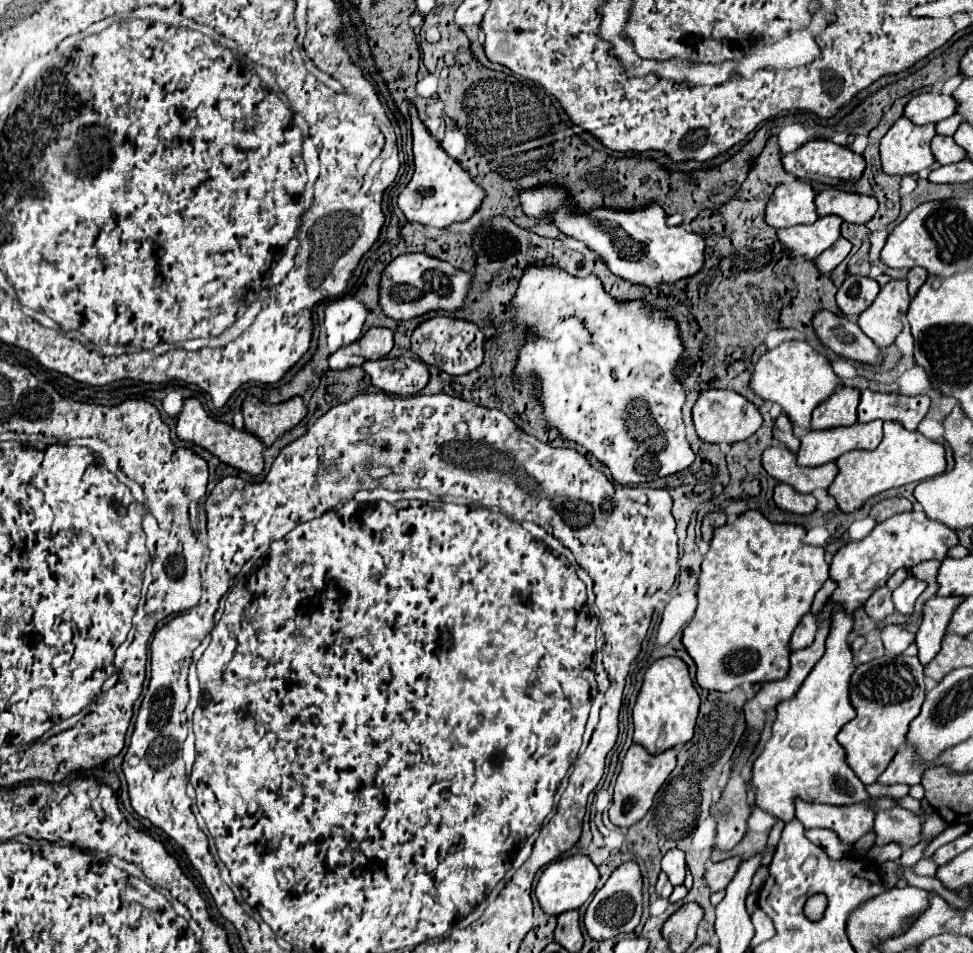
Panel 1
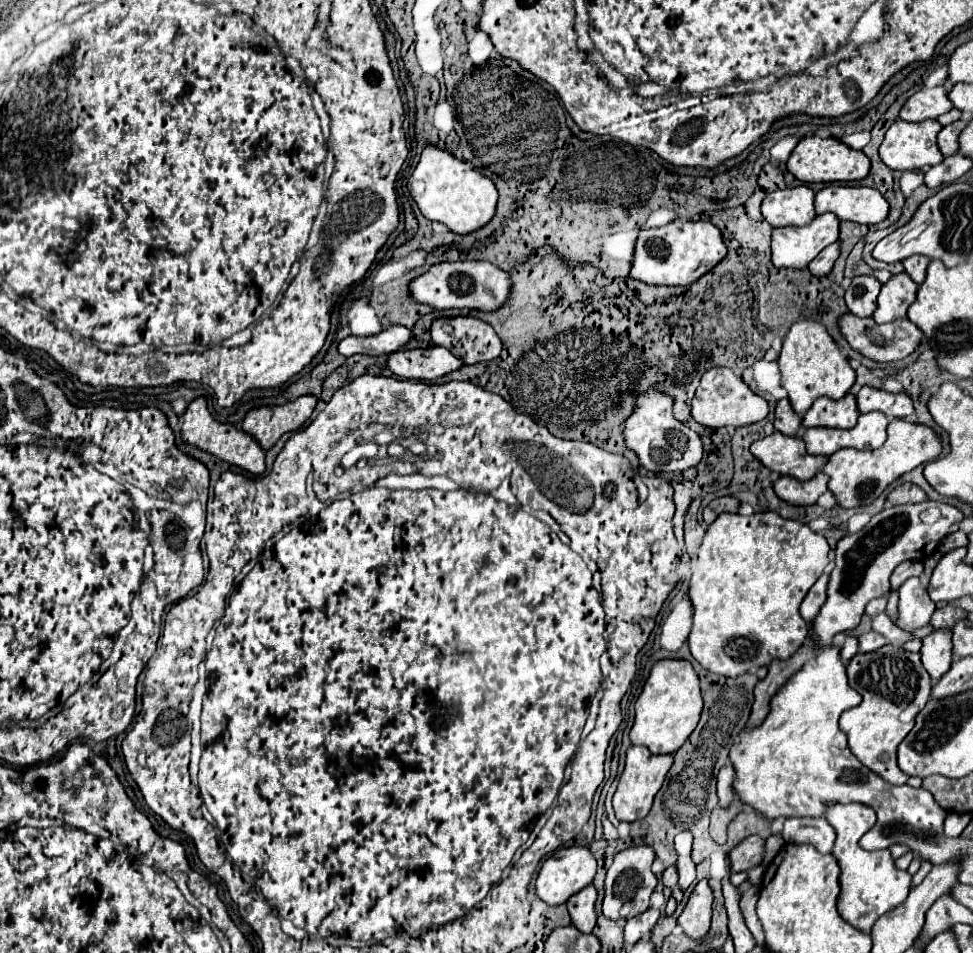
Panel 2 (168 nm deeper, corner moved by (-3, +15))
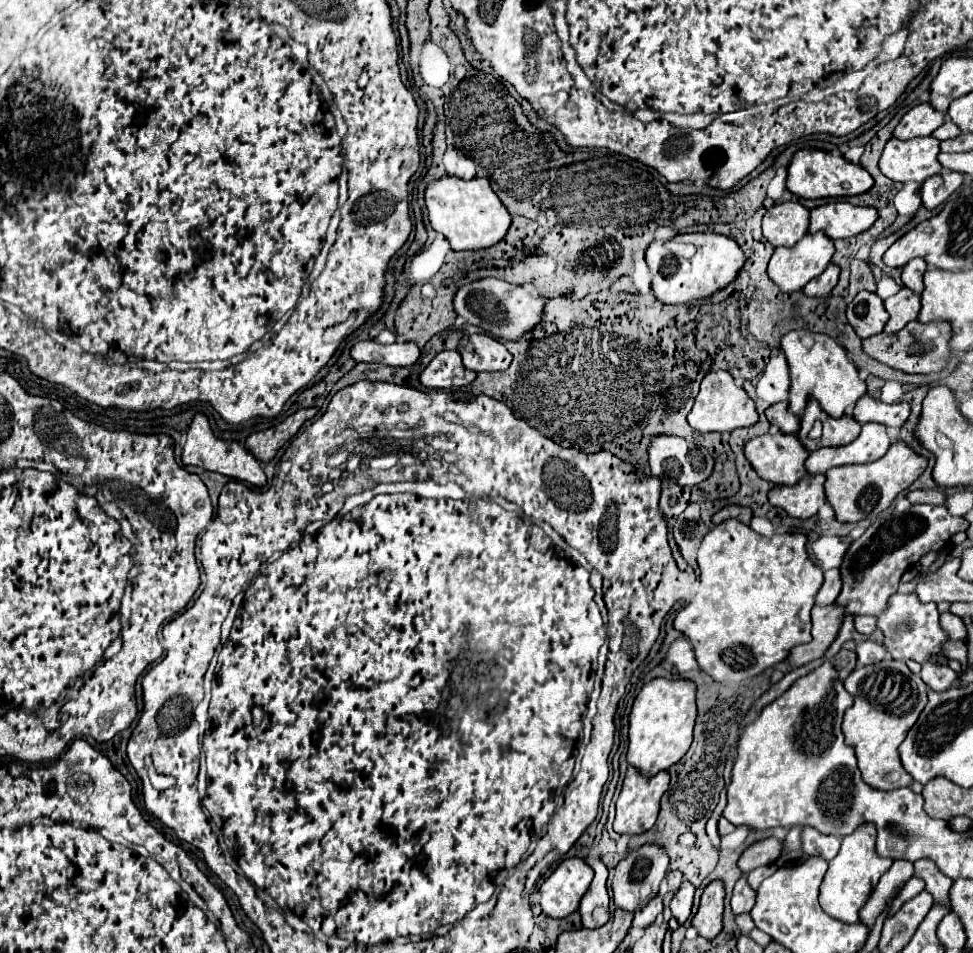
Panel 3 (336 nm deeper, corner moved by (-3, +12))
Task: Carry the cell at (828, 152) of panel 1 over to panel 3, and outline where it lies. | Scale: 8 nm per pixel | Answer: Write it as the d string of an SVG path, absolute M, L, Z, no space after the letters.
M798 150L788 166L788 182L786 188L804 200L818 200L818 198L844 198L844 196L858 196L868 192L874 186L874 178L862 170L858 164L844 160L840 154L822 152L822 150Z

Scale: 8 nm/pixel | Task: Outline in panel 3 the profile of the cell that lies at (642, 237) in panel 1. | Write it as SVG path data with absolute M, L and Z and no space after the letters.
M696 232L678 234L668 242L652 242L646 252L646 262L654 276L654 296L662 304L686 304L700 298L708 298L714 292L732 284L742 266L746 264L746 256L732 238L714 232Z

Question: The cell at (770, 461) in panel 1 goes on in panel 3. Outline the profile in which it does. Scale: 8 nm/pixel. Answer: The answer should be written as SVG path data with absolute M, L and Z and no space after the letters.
M776 432L752 438L744 446L744 456L758 476L772 484L792 486L806 474L804 462L808 450L804 450L800 440L792 434Z

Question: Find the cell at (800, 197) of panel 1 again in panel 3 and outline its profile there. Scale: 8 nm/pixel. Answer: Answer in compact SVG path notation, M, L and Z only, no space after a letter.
M800 202L774 204L762 220L762 234L774 248L794 246L808 232L808 216Z

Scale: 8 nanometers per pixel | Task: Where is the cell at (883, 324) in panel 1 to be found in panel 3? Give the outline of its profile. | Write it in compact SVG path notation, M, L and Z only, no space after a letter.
M902 288L898 294L890 296L888 300L884 300L884 306L890 314L890 320L884 328L886 334L894 334L900 332L908 322L918 318L920 312L920 296L914 294L908 288Z

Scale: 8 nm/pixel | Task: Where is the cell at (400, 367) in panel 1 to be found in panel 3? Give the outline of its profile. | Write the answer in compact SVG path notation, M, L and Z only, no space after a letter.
M440 352L420 374L420 382L436 390L468 386L474 380L476 380L476 372L468 370L462 364L462 356L458 352Z

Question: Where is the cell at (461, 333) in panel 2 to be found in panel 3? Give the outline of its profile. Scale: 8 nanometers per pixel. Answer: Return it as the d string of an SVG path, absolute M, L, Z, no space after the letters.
M486 334L468 336L468 340L462 340L458 352L464 360L464 366L474 372L506 370L512 362L512 354L506 350L506 346Z

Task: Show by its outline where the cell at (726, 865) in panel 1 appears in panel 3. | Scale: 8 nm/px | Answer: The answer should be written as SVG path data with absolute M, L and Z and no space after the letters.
M766 838L766 840L760 840L756 844L752 844L742 856L740 856L740 870L742 872L750 872L758 866L766 866L766 864L772 864L780 858L782 854L782 848L784 848L784 840L776 840L776 838Z

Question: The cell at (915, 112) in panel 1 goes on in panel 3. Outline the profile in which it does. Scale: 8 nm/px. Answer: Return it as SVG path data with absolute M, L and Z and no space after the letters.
M918 104L912 108L894 130L894 138L912 140L920 136L930 136L944 122L944 114L936 112L930 104Z

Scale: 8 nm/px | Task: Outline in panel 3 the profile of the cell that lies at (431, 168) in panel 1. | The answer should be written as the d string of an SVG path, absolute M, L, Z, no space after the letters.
M444 176L428 186L426 190L426 206L430 212L430 224L436 232L440 232L452 246L452 250L484 250L500 240L504 240L512 218L500 198L490 188L486 178L460 180L454 176Z

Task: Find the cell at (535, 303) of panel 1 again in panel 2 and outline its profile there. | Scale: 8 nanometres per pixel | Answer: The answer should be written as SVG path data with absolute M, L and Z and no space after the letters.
M656 385L646 391L634 393L634 411L624 421L624 443L630 451L636 453L640 465L648 471L684 471L698 465L702 459L702 439L688 425L680 423L674 413L674 399L666 391L660 391Z

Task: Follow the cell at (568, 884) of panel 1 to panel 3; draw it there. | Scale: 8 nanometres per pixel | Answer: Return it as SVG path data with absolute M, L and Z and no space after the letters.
M568 858L568 860L560 862L560 866L552 872L552 876L546 878L546 882L540 886L542 912L550 918L566 918L572 912L576 912L580 906L580 898L586 894L592 878L594 878L594 872L582 858Z

